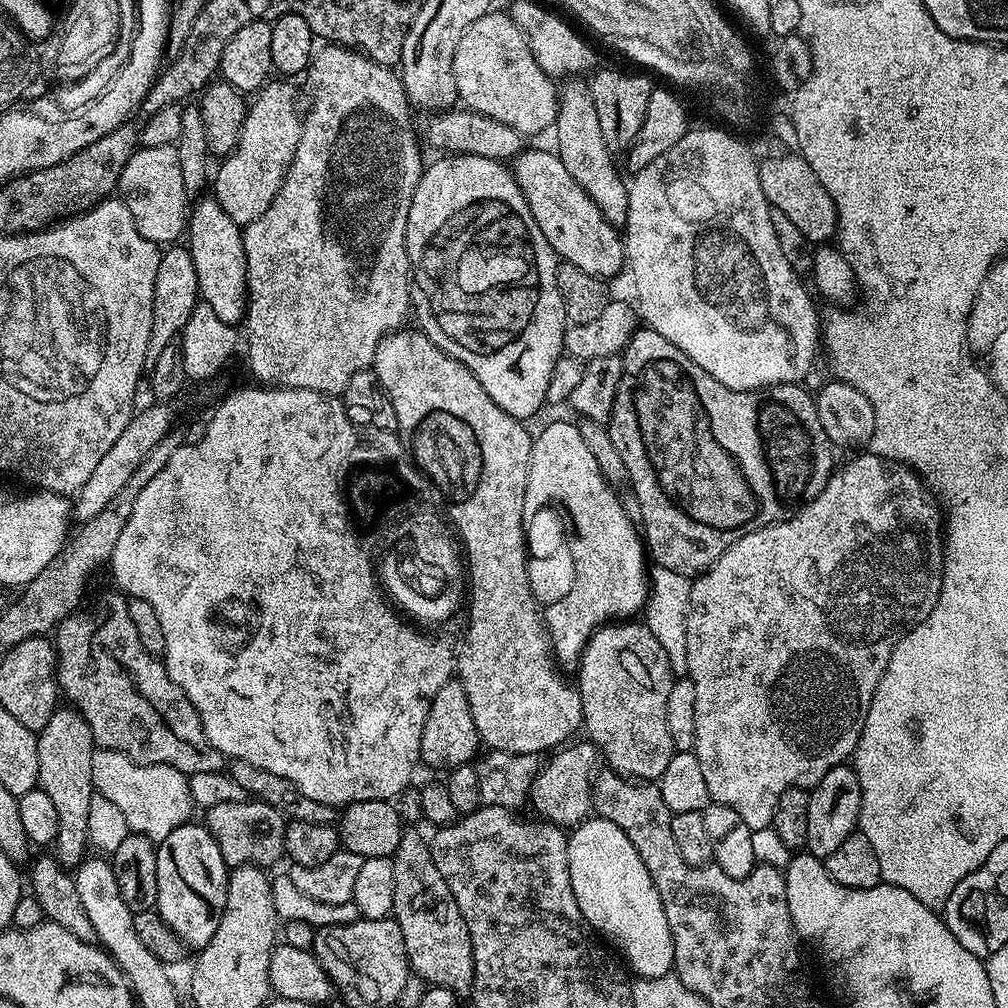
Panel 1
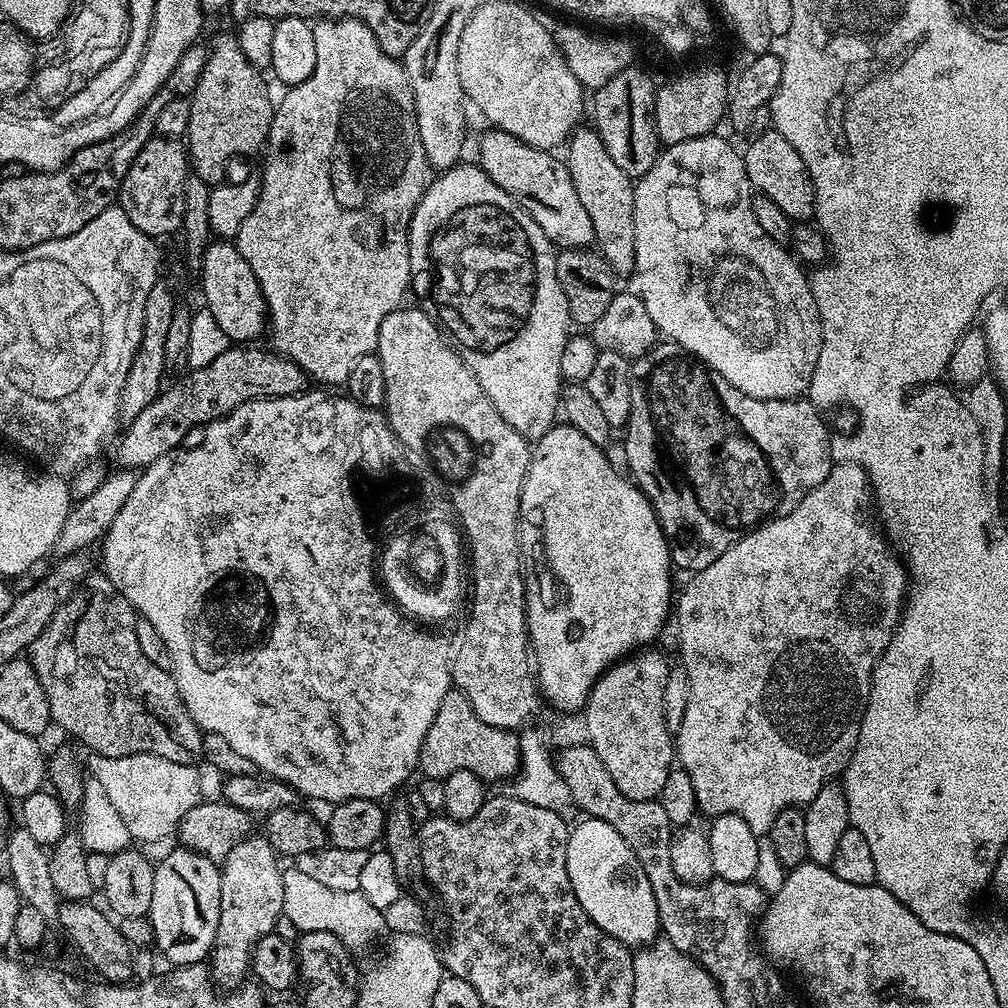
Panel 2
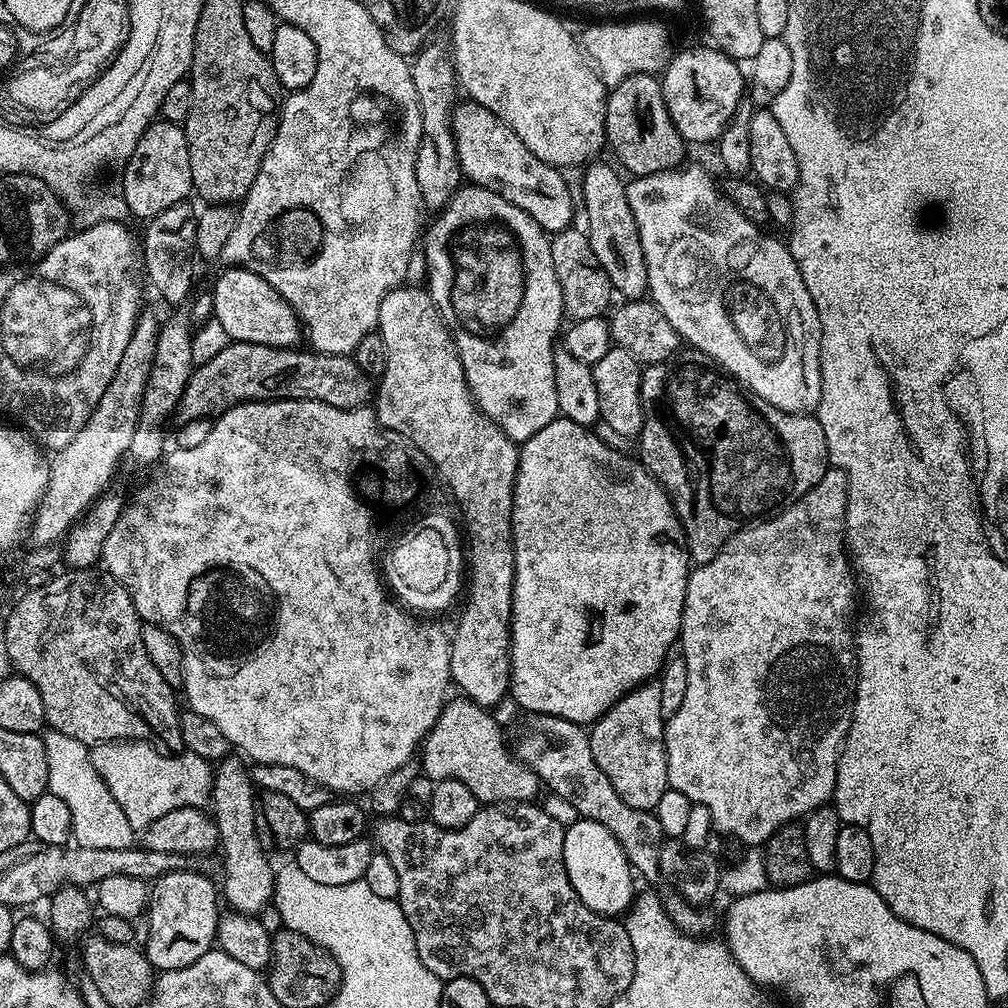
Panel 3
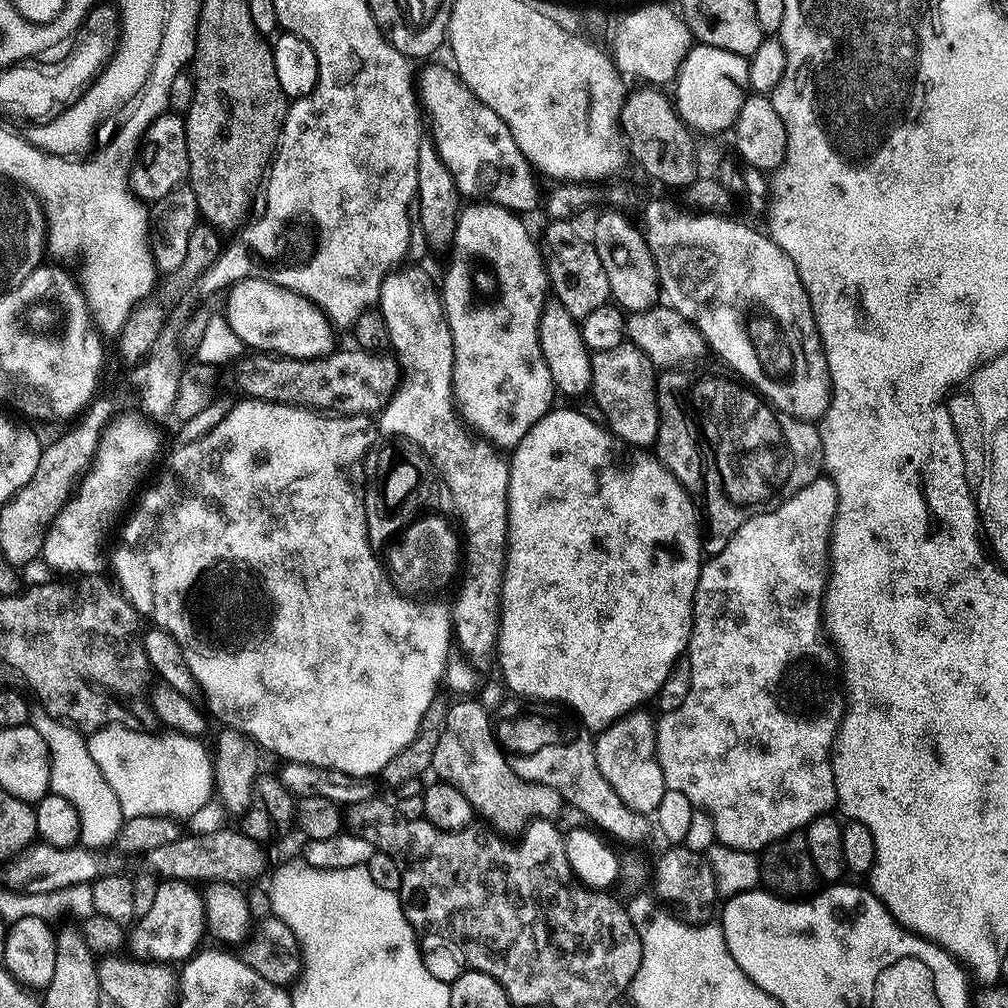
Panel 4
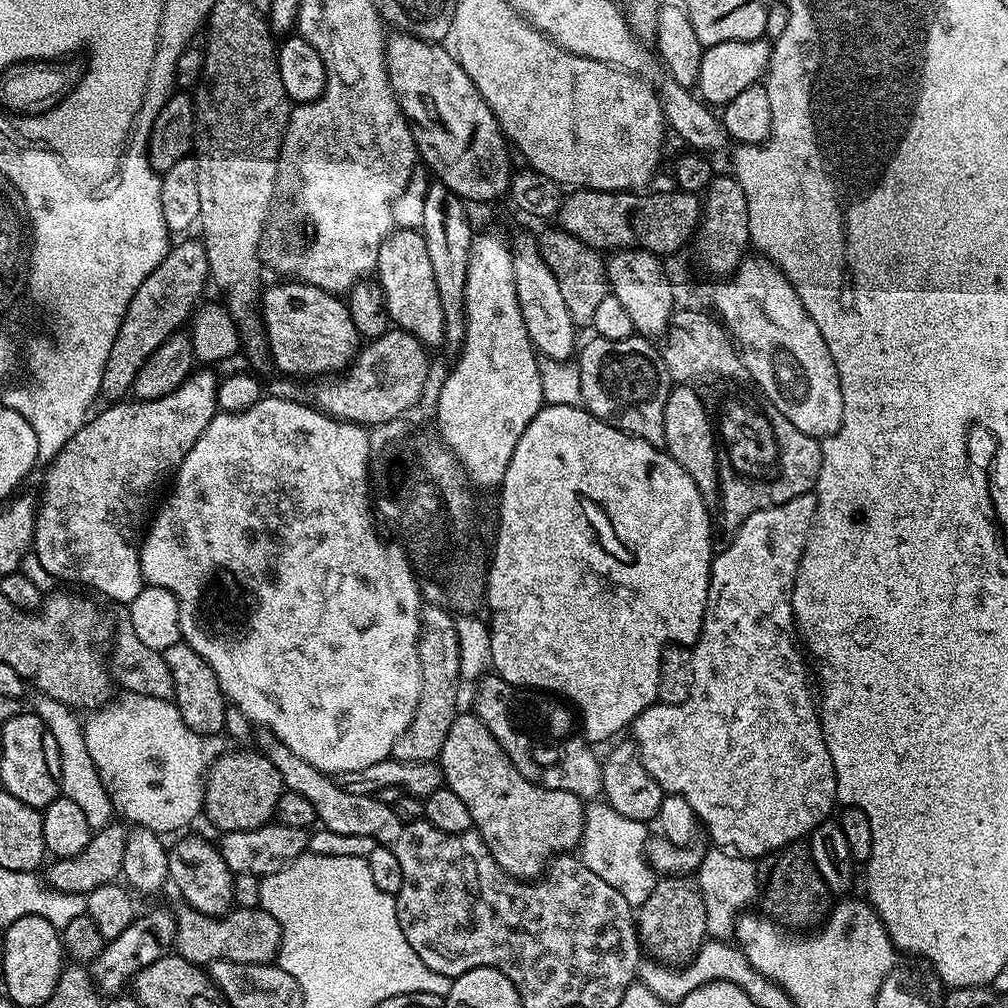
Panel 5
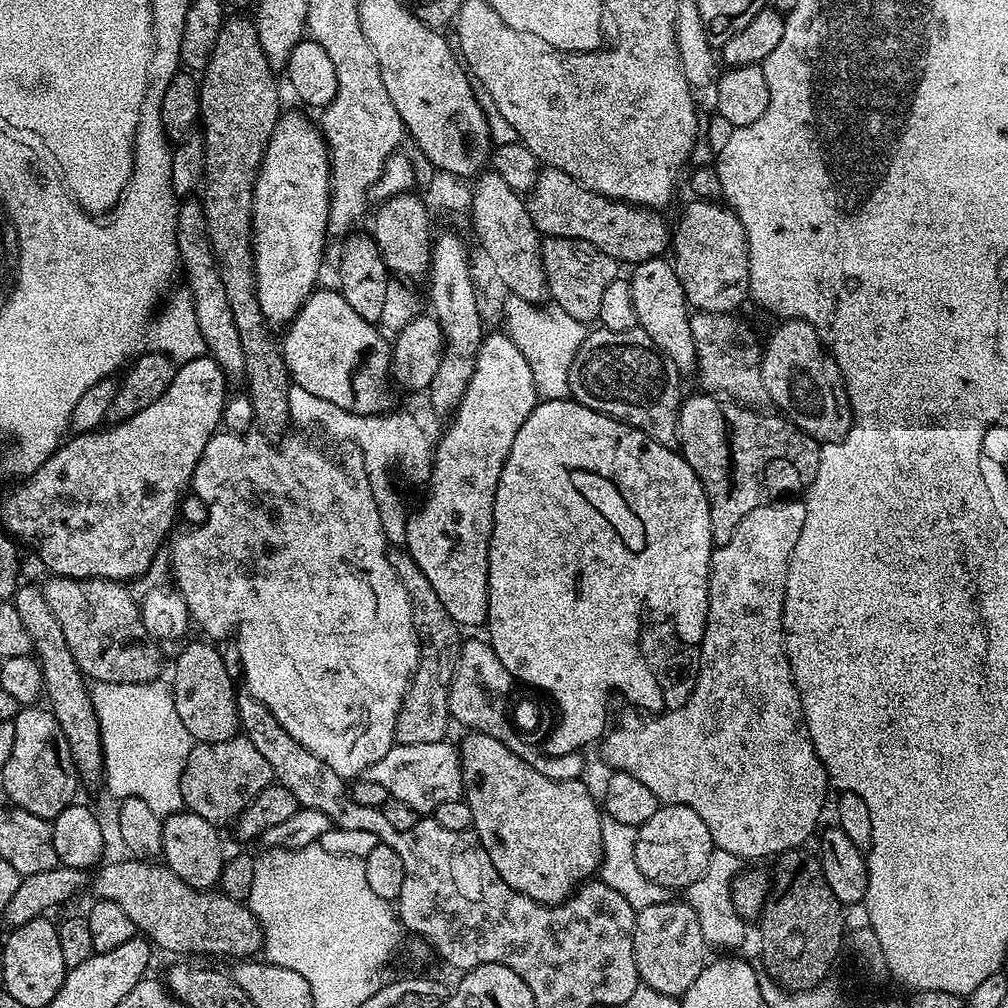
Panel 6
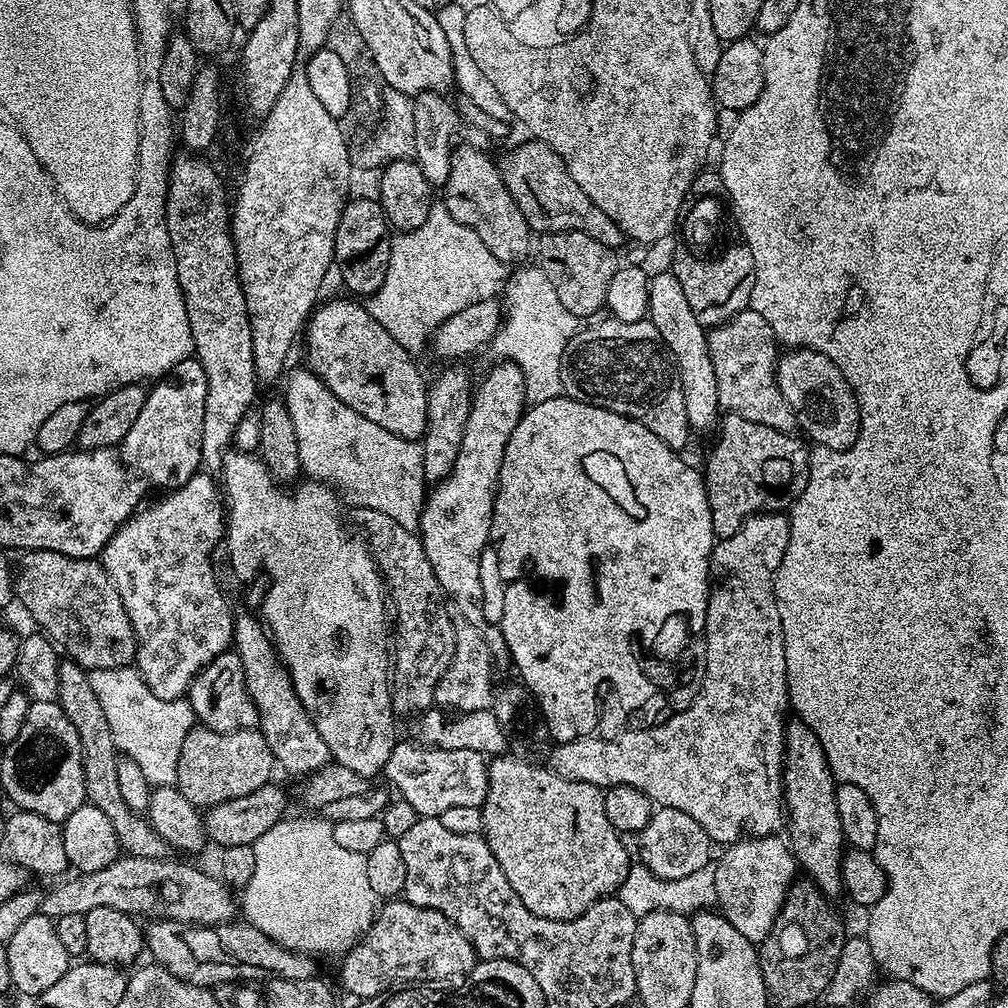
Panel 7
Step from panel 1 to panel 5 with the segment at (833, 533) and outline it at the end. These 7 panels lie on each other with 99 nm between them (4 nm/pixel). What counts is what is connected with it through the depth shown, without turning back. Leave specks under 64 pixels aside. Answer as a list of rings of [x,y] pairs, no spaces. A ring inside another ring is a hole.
[[[809,494],[790,498],[788,502],[782,502],[771,508],[758,510],[754,514],[750,514],[750,518],[746,518],[746,522],[742,522],[742,526],[738,530],[738,534],[734,534],[730,546],[719,549],[712,557],[712,573],[708,583],[708,601],[704,611],[702,630],[695,644],[691,645],[694,678],[686,702],[681,704],[657,702],[642,714],[638,714],[638,718],[633,720],[630,725],[630,733],[632,732],[633,736],[631,739],[636,745],[642,766],[646,766],[650,778],[654,778],[654,782],[658,782],[658,786],[662,786],[665,794],[678,794],[682,798],[686,798],[686,802],[690,802],[690,806],[694,806],[696,819],[702,825],[703,831],[704,828],[708,831],[708,836],[712,839],[711,843],[727,851],[735,852],[738,856],[759,858],[767,852],[773,852],[787,844],[803,841],[812,835],[812,831],[823,820],[827,820],[833,815],[838,804],[834,762],[830,758],[830,750],[826,750],[826,742],[820,729],[818,704],[814,699],[814,688],[813,685],[812,688],[808,685],[810,668],[806,663],[805,653],[798,643],[796,619],[792,616],[794,582],[815,517],[816,498],[815,495]]]

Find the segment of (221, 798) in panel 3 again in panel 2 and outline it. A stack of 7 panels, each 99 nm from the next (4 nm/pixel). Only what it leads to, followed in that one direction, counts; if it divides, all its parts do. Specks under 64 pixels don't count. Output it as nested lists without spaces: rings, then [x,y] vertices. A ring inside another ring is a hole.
[[[257,834],[249,835],[234,846],[224,863],[221,864],[219,882],[219,922],[215,931],[215,942],[210,953],[209,969],[213,981],[222,988],[228,988],[241,983],[251,967],[252,948],[264,936],[273,932],[274,922],[283,913],[283,869],[278,854],[273,850],[267,837]]]

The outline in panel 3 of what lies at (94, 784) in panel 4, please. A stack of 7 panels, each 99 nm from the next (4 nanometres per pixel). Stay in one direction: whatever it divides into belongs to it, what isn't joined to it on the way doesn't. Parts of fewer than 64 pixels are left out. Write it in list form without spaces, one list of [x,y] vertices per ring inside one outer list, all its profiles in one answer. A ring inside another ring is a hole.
[[[47,729],[43,733],[44,745],[46,746],[48,791],[54,793],[65,802],[70,809],[72,822],[73,843],[84,849],[126,849],[133,847],[136,830],[130,826],[122,806],[115,802],[110,788],[102,781],[101,775],[94,769],[91,749],[77,739],[60,731]]]

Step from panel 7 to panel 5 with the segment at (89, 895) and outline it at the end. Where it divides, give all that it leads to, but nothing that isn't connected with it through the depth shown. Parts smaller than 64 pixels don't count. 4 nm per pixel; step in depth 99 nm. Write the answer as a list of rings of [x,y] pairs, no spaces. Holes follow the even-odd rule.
[[[184,906],[181,912],[175,913],[175,942],[173,949],[175,955],[186,958],[188,962],[201,966],[211,966],[214,962],[225,960],[226,962],[238,962],[239,964],[271,964],[280,955],[280,943],[282,942],[282,930],[274,918],[265,908],[240,908],[233,907],[224,916],[211,916],[202,914],[198,910]]]

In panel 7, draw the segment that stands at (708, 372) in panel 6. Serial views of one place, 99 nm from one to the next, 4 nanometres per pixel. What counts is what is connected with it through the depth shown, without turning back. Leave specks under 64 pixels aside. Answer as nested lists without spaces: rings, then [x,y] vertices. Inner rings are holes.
[[[750,306],[734,314],[724,324],[708,332],[710,358],[714,362],[714,378],[718,378],[718,398],[721,409],[733,416],[741,416],[750,422],[770,426],[779,432],[789,434],[797,431],[796,415],[786,402],[776,381],[778,341],[772,335],[770,322],[762,318]]]

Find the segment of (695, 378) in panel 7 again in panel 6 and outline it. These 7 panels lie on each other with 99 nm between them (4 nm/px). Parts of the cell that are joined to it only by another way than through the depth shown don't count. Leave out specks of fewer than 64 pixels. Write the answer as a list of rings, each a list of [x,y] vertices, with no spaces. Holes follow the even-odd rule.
[[[664,258],[642,261],[631,269],[628,280],[630,298],[634,302],[634,314],[639,331],[647,334],[669,364],[676,367],[681,377],[688,378],[696,371],[694,336],[690,334],[690,308],[684,291],[678,282],[678,274]]]

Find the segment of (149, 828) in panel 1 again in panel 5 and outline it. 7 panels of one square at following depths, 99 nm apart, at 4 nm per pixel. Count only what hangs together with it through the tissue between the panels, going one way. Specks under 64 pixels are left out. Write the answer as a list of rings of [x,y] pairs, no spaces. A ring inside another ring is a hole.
[[[124,692],[109,700],[104,707],[95,709],[89,716],[92,717],[83,721],[86,747],[90,750],[90,757],[110,802],[119,815],[125,816],[123,819],[129,825],[148,827],[159,834],[179,833],[184,830],[179,828],[186,827],[196,815],[201,815],[206,779],[205,741],[197,732],[190,730],[186,722],[182,722],[182,714],[172,700]]]

